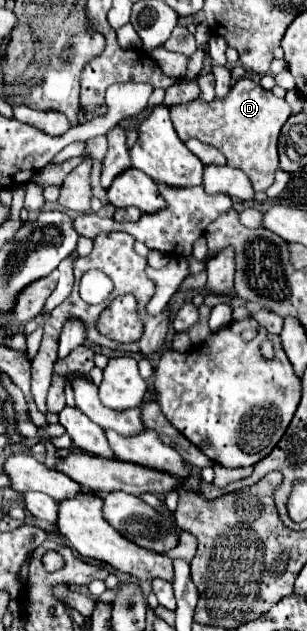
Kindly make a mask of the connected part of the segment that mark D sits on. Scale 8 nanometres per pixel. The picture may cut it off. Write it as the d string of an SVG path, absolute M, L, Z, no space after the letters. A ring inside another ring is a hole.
M240 78L224 100L214 100L210 104L194 100L170 110L174 130L182 142L198 138L200 142L218 148L226 156L228 166L242 170L250 178L256 192L266 190L274 182L278 170L278 134L290 114L290 104L284 98L276 98L252 78Z

